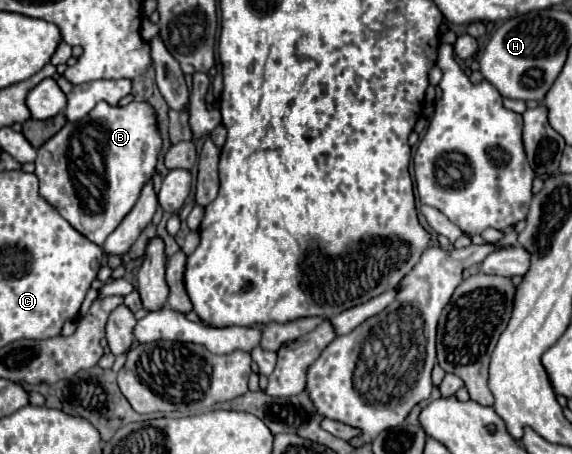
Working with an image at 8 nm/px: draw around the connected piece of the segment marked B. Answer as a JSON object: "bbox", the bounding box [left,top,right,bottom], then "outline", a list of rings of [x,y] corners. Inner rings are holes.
{"bbox":[36,103,162,245],"outline":[[[98,103],[86,119],[78,123],[66,123],[52,139],[48,139],[36,157],[36,175],[40,179],[40,195],[60,211],[60,215],[86,239],[104,245],[108,235],[120,225],[136,203],[142,185],[154,175],[154,165],[158,151],[162,147],[156,117],[148,103],[128,103],[126,107],[110,107],[108,103]]]}

